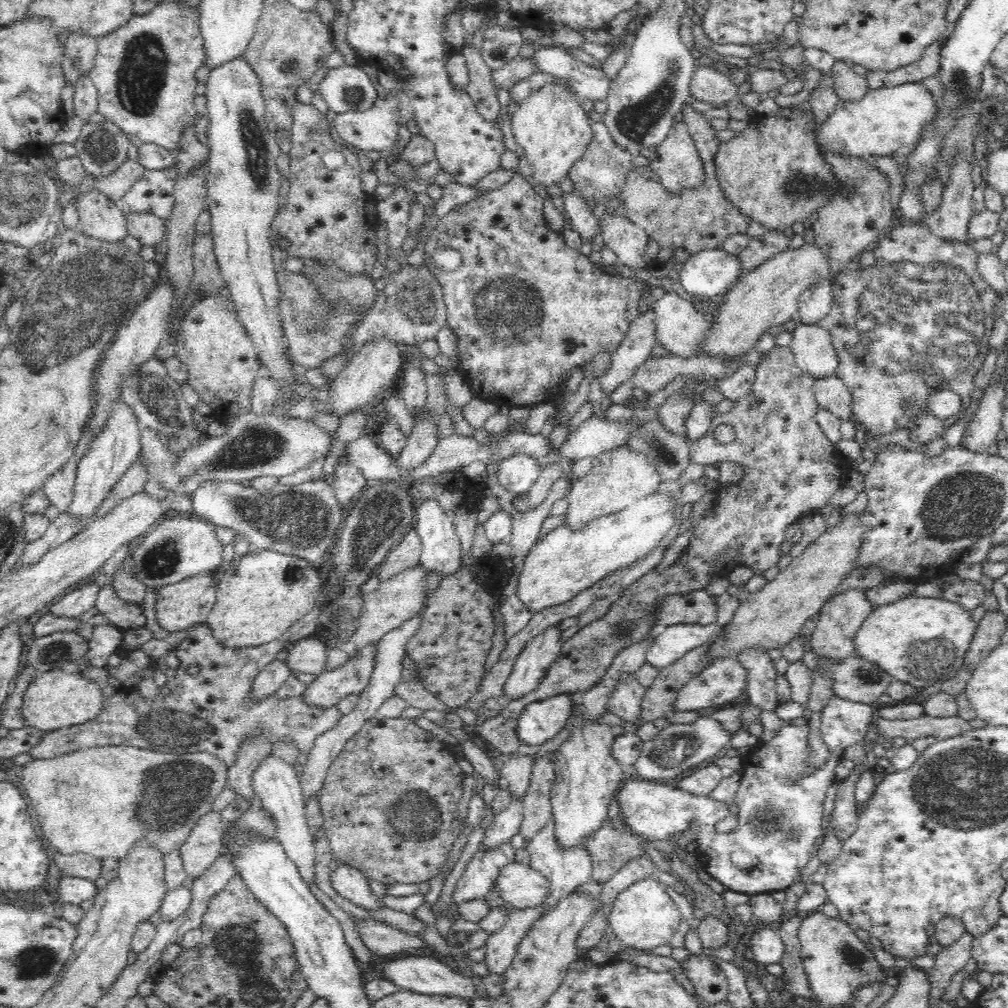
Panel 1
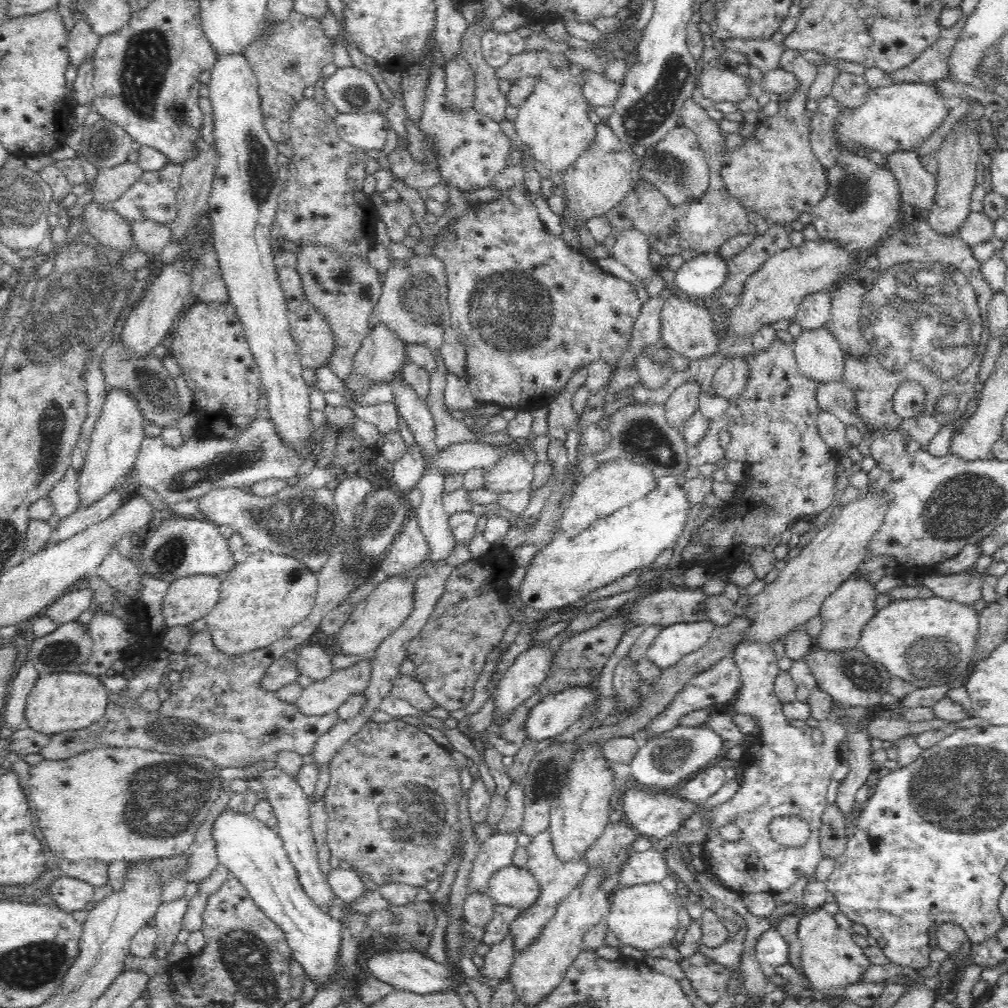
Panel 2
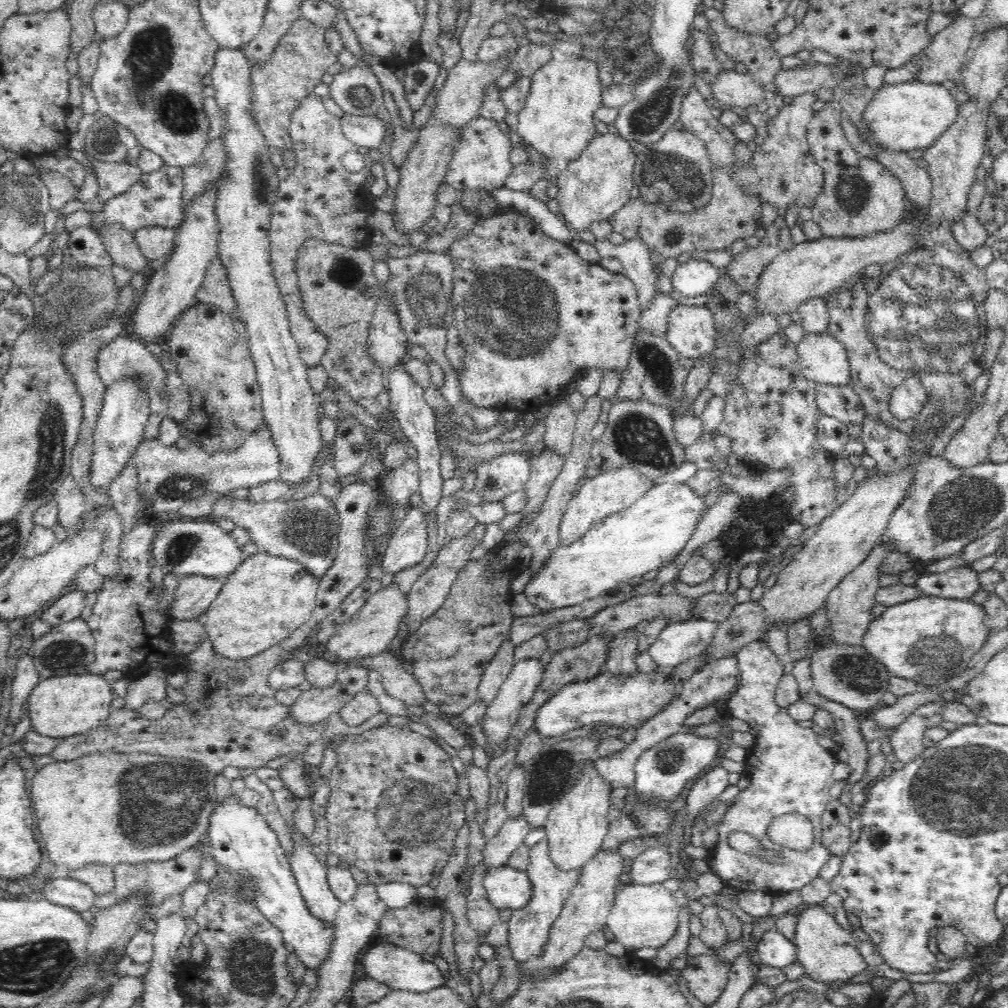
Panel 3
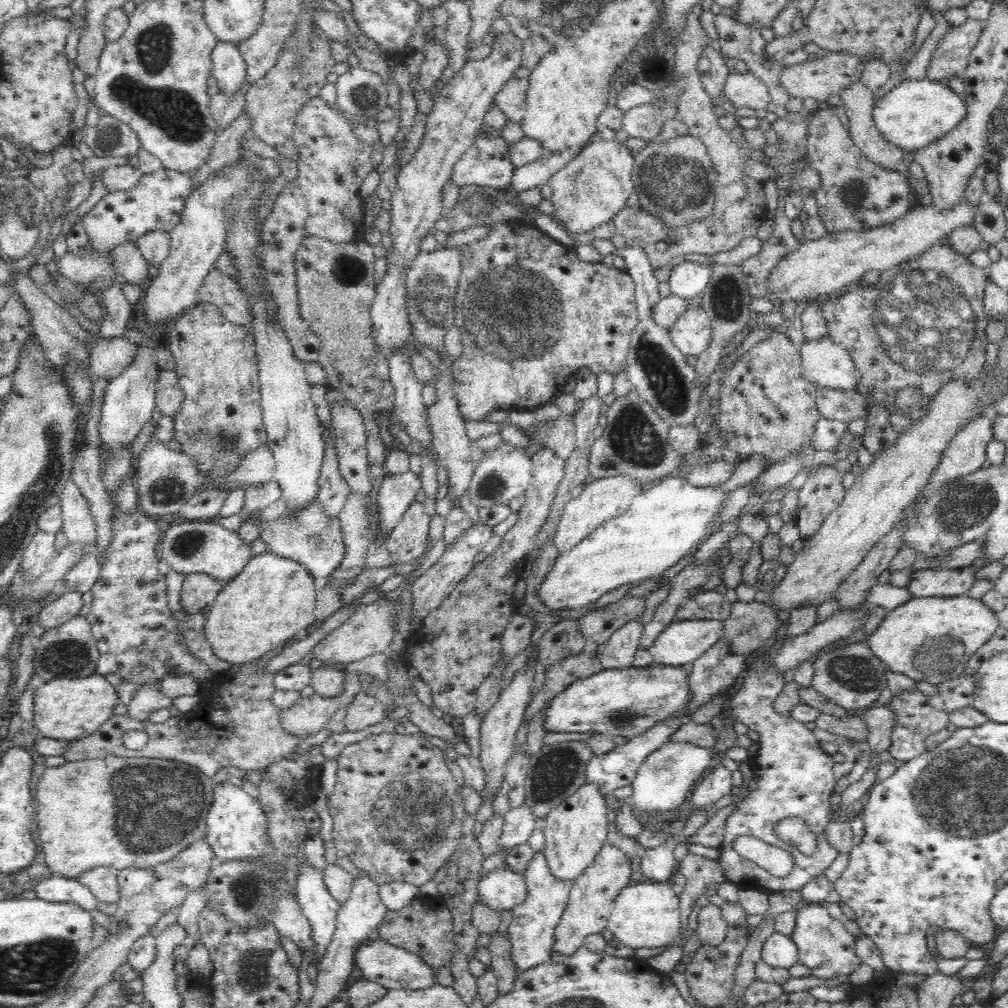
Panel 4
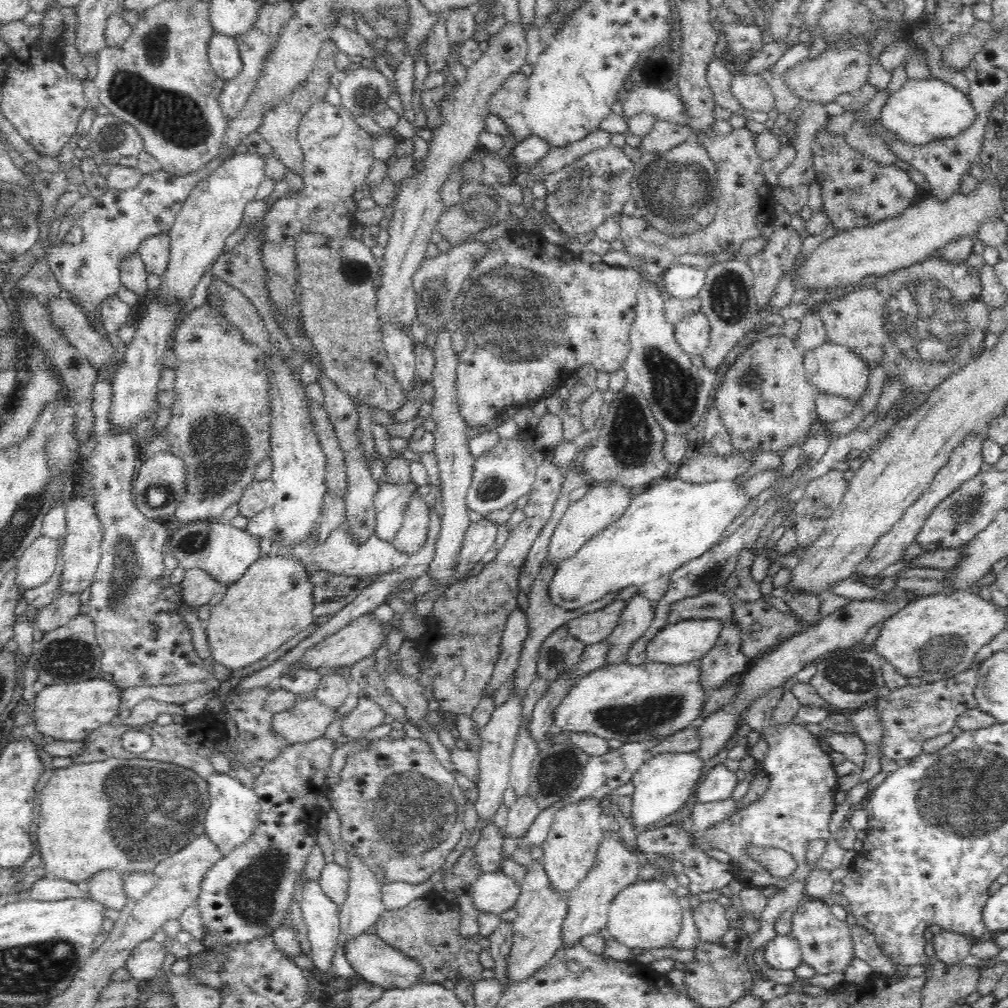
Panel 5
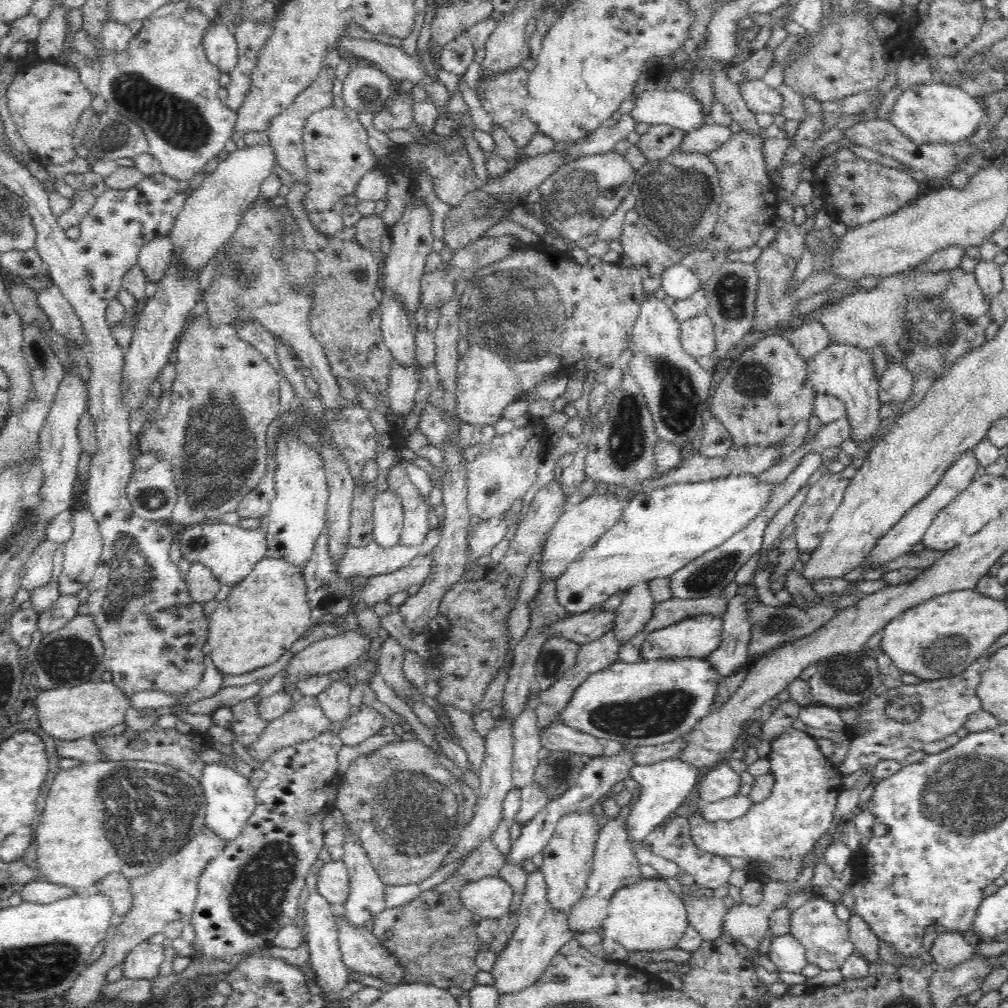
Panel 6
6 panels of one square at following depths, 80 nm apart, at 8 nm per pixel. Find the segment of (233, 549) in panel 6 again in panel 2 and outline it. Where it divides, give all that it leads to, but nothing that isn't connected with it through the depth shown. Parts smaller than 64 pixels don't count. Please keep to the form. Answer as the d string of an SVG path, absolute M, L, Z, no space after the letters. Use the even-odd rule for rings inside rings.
M167 515L160 526L149 529L144 536L143 546L139 552L140 566L138 569L143 574L153 575L156 579L168 583L195 575L224 576L235 568L235 556L230 552L228 539L222 537L218 525L208 520L190 520Z

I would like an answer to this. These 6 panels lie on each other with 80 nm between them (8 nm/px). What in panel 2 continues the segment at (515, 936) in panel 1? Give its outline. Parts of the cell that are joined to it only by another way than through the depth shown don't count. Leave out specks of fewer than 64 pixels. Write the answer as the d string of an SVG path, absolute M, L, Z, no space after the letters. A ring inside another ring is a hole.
M510 934L498 945L492 945L490 952L483 957L484 966L479 970L486 978L505 979L509 976L510 968L515 959L513 938Z

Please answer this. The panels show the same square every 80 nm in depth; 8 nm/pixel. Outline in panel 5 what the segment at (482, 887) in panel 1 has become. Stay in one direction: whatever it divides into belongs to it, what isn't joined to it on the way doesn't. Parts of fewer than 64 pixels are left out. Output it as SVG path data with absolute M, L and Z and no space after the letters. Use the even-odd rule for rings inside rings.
M530 793L518 798L507 814L505 837L520 840L528 832L528 828L536 820L540 811L540 806L536 803L534 796L530 796Z

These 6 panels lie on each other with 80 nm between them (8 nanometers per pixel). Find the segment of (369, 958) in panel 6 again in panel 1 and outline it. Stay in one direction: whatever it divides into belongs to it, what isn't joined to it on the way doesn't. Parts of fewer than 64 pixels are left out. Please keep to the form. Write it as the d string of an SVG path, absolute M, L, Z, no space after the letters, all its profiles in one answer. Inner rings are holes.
M410 954L395 956L392 960L379 964L378 968L380 968L384 978L392 981L401 989L411 990L424 995L459 996L466 1000L476 998L474 991L476 979L456 973L446 963L428 956L411 956Z

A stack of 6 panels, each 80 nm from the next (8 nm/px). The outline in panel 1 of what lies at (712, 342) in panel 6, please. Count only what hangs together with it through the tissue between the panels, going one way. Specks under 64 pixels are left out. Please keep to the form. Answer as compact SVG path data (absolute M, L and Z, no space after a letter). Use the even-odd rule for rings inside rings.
M674 291L667 292L655 302L654 313L656 313L656 340L670 352L684 358L698 357L702 352L706 334L708 334L708 320L700 313L691 302L682 299Z

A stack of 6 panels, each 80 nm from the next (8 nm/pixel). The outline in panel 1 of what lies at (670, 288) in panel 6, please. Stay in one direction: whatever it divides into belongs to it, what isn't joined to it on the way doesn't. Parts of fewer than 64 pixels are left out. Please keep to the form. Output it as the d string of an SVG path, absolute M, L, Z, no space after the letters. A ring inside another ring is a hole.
M723 248L702 250L689 256L678 271L680 283L688 294L695 297L706 296L708 298L717 294L725 295L738 282L740 276L744 274L737 256L726 253Z

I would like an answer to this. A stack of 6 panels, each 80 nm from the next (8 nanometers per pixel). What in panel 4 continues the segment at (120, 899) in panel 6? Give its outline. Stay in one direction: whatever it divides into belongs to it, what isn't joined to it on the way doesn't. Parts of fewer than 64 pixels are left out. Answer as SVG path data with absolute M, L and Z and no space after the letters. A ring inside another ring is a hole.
M98 866L86 870L77 879L92 891L98 902L118 904L120 887L118 887L117 874L118 870L111 866Z

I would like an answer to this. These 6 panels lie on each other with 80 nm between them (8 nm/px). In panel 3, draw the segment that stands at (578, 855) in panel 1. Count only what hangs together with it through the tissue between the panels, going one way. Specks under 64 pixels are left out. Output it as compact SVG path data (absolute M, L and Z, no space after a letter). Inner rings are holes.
M547 837L531 848L526 871L532 883L532 898L526 906L512 911L508 923L508 945L513 957L519 963L540 956L540 952L544 950L544 944L548 942L550 928L552 928L552 924L560 916L562 906L564 906L564 902L570 896L571 890L576 886L581 873L581 870L568 870L568 872L564 872L552 862Z

